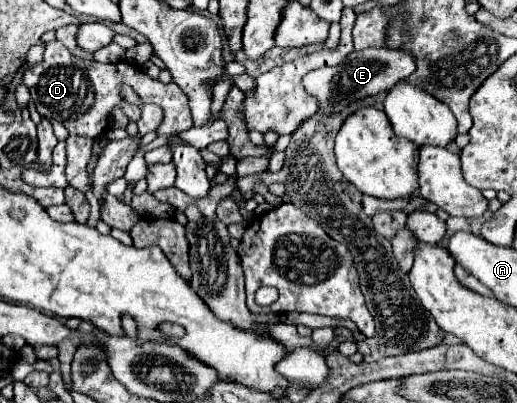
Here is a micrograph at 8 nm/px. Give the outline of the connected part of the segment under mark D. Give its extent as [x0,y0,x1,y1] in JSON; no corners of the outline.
[23,41,193,139]

